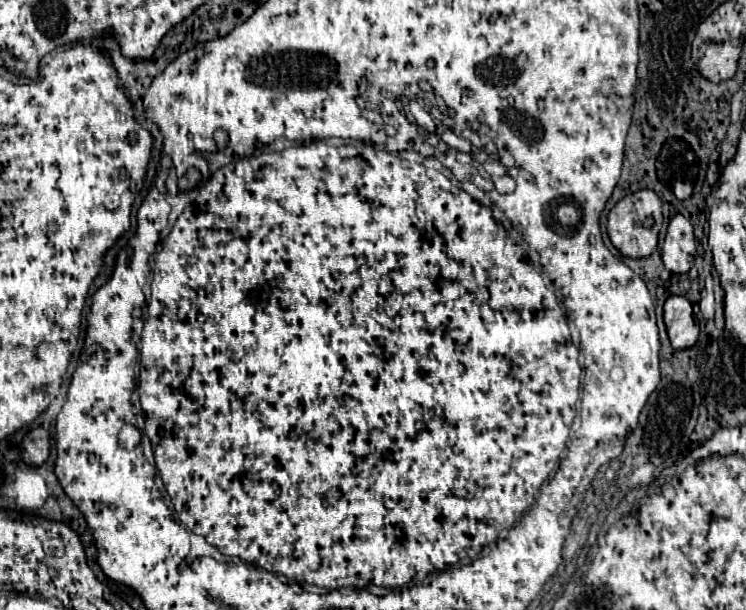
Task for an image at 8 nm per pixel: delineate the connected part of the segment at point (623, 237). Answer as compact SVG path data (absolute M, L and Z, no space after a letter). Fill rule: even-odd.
M642 189L638 193L626 195L608 213L608 237L612 245L622 255L632 259L648 257L656 249L660 225L662 225L662 199L650 189Z

